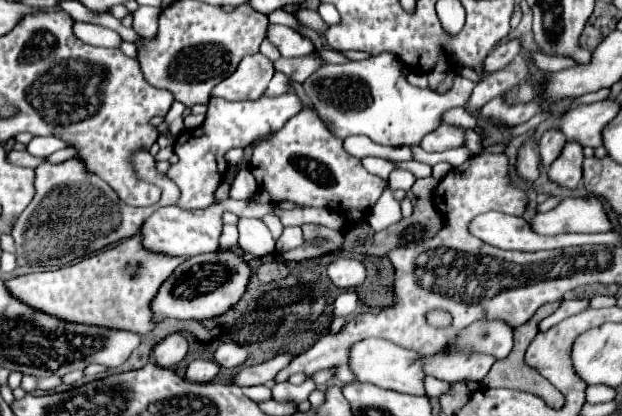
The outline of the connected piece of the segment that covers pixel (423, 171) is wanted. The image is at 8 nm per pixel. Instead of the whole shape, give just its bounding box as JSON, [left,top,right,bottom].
[393,159,431,177]

